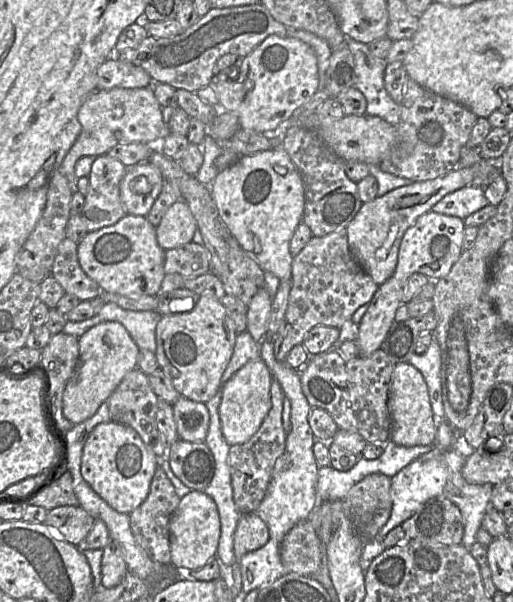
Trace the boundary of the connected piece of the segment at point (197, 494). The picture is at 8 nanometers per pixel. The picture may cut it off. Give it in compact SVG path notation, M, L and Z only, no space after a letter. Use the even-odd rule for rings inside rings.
M191 490L174 511L169 522L171 565L177 571L192 571L216 557L220 539L220 518L216 503L203 491Z

